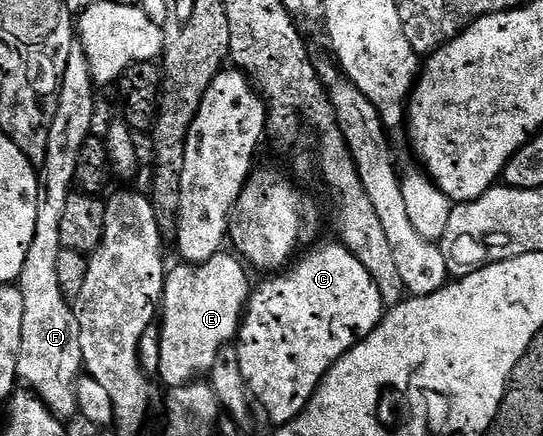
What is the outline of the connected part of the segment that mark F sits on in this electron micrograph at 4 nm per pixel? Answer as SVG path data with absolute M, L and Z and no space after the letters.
M82 49L72 50L65 69L65 77L61 81L57 117L53 117L53 129L49 129L47 156L41 164L41 198L37 209L37 233L33 233L33 245L29 245L29 257L25 257L25 269L17 280L25 305L25 317L21 327L18 378L22 382L24 379L27 382L24 384L40 399L46 401L51 410L60 417L68 417L67 415L75 415L78 412L76 387L85 371L81 353L81 324L75 315L74 306L63 293L63 286L59 280L58 258L65 249L61 241L61 221L65 217L65 205L76 186L77 161L81 157L81 149L85 141L93 135L91 126L95 123L95 90L97 90L97 84L91 75L87 55Z

